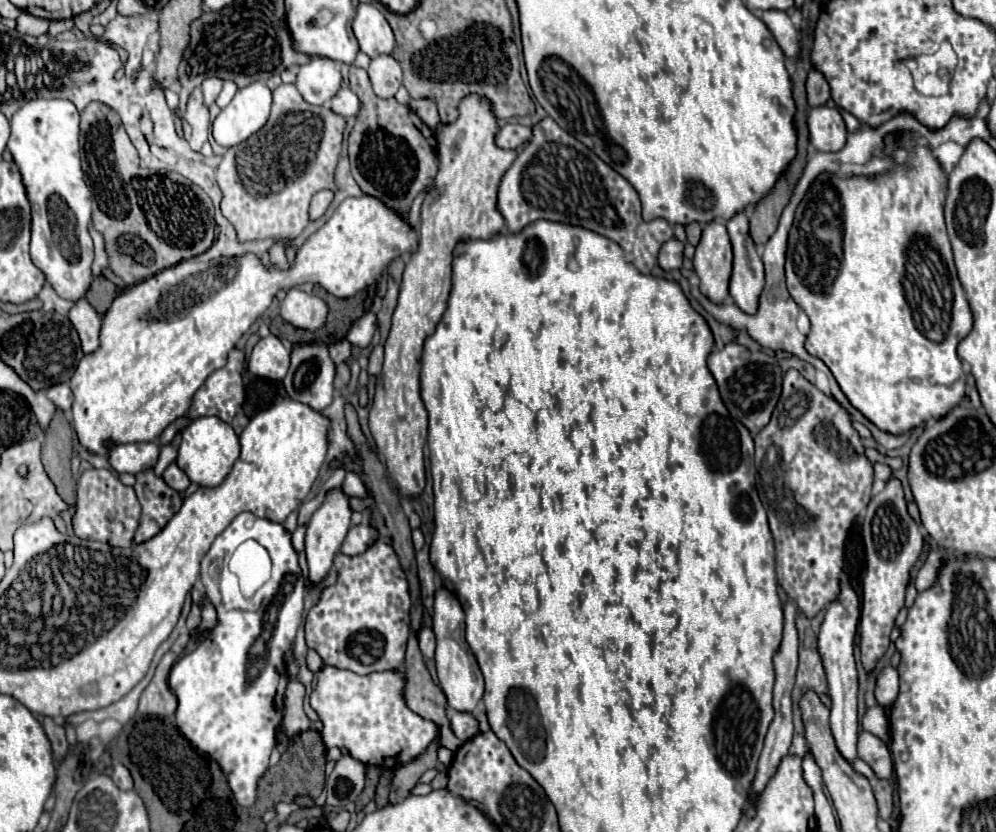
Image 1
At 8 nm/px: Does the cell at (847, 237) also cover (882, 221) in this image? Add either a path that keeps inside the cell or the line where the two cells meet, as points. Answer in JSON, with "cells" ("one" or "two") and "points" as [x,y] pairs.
{"cells":"one","points":[[859,217]]}

